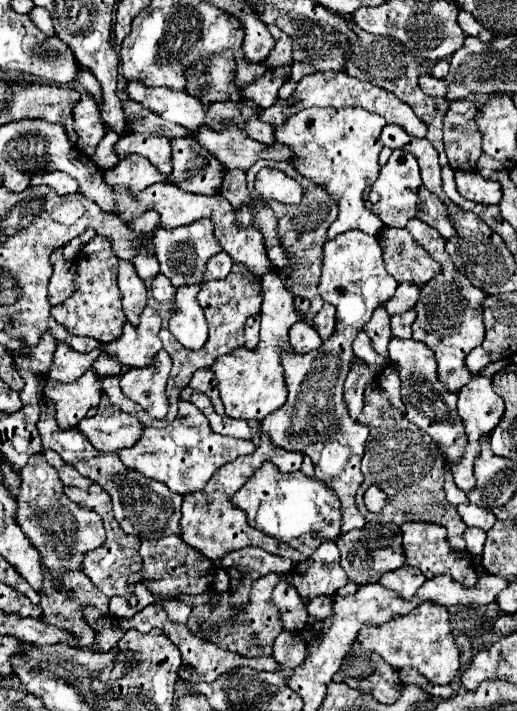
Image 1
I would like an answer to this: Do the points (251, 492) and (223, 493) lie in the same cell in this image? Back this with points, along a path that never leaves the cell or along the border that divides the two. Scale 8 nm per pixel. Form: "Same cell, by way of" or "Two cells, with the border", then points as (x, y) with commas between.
Two cells, with the border (301, 469), (295, 473), (284, 473), (273, 462), (266, 461), (233, 496), (232, 503), (235, 507), (245, 512), (247, 520), (253, 528), (303, 553)

